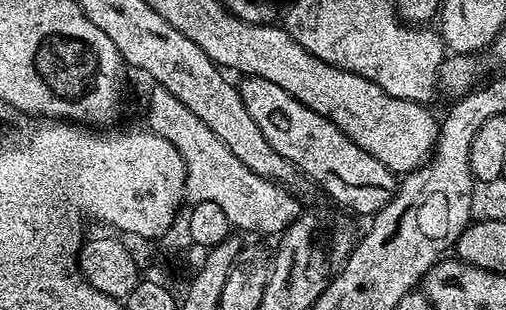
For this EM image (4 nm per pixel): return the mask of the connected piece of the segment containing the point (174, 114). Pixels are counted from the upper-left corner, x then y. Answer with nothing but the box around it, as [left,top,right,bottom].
[147,85,301,234]

